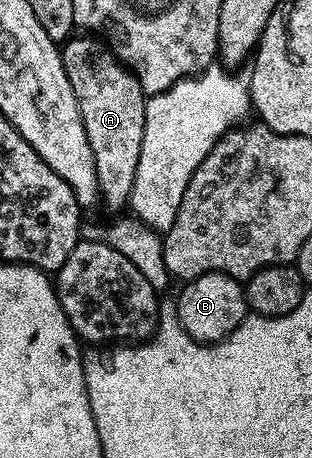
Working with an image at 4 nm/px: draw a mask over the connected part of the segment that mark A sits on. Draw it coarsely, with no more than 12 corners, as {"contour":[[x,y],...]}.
{"contour":[[98,36],[62,46],[102,204],[131,200],[147,102]]}

